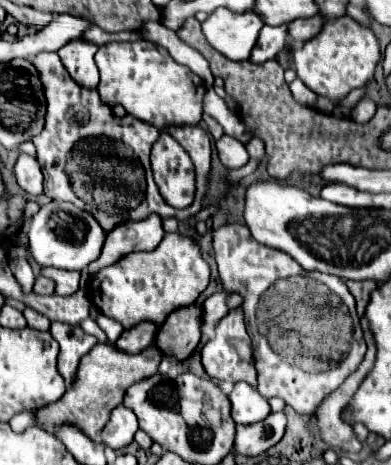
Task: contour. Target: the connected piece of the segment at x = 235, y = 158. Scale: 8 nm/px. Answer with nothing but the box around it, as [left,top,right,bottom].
[217,134,249,170]

